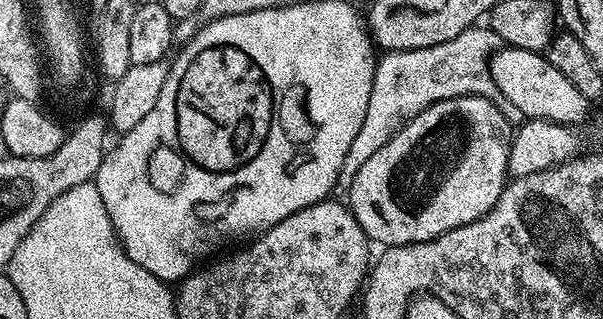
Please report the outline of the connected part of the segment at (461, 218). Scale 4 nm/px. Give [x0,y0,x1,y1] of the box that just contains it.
[346,95,514,247]

